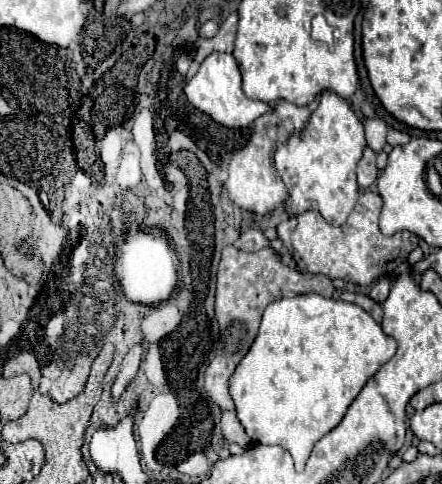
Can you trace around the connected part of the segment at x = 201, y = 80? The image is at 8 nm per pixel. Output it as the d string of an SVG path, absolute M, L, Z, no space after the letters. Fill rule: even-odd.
M212 53L212 55L208 55L202 61L202 65L200 65L198 73L194 75L194 79L188 81L188 85L184 87L184 93L186 93L188 101L196 109L200 109L202 113L210 115L216 123L220 123L224 127L230 127L230 129L250 127L260 115L272 113L272 105L262 103L262 101L252 101L242 93L238 63L228 53Z

